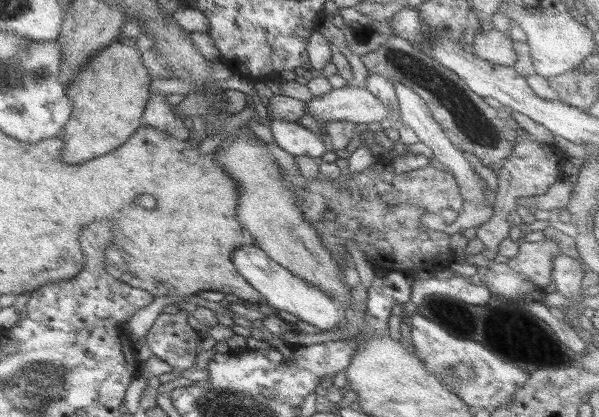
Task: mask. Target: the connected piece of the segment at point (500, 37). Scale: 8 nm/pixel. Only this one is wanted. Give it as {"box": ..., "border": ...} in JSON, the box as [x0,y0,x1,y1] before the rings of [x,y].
{"box":[469,29,517,67],"border":[[[491,29],[475,34],[472,46],[469,46],[471,53],[491,64],[513,67],[517,61],[516,52],[513,48],[512,38],[504,32]]]}

